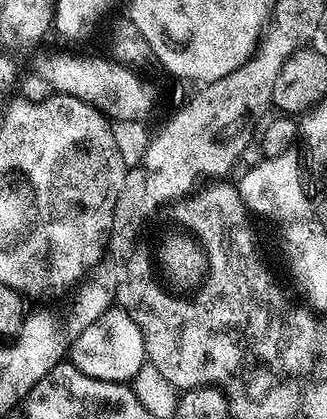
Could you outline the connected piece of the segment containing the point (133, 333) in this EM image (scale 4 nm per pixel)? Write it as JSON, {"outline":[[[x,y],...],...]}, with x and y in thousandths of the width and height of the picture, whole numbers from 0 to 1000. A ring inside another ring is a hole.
{"outline":[[[346,726],[330,740],[254,788],[211,826],[211,866],[239,878],[254,895],[327,912],[394,914],[419,897],[431,874],[450,862],[434,792],[410,764],[364,726]]]}

